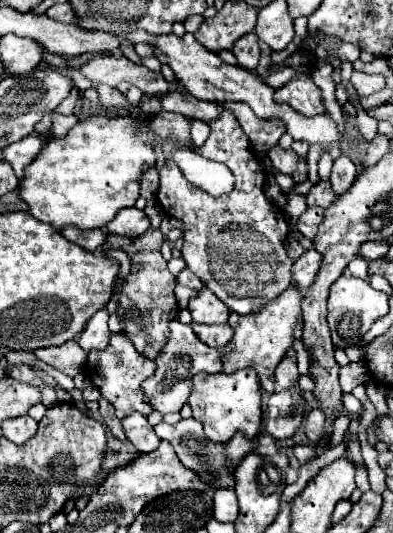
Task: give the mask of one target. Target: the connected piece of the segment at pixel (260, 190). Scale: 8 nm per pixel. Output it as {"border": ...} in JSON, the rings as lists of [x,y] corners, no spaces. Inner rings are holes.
{"border":[[[164,110],[148,120],[148,128],[152,128],[156,136],[174,140],[180,148],[186,146],[205,158],[228,166],[236,178],[234,190],[220,198],[204,194],[184,178],[172,160],[166,160],[160,168],[158,202],[168,216],[178,218],[184,224],[182,258],[186,260],[186,266],[230,310],[250,314],[290,286],[292,260],[284,250],[284,240],[288,236],[286,214],[264,196],[266,176],[262,164],[250,152],[250,140],[230,110],[222,110],[220,120],[208,124],[210,136],[200,147],[192,146],[190,124],[192,118]]]}

